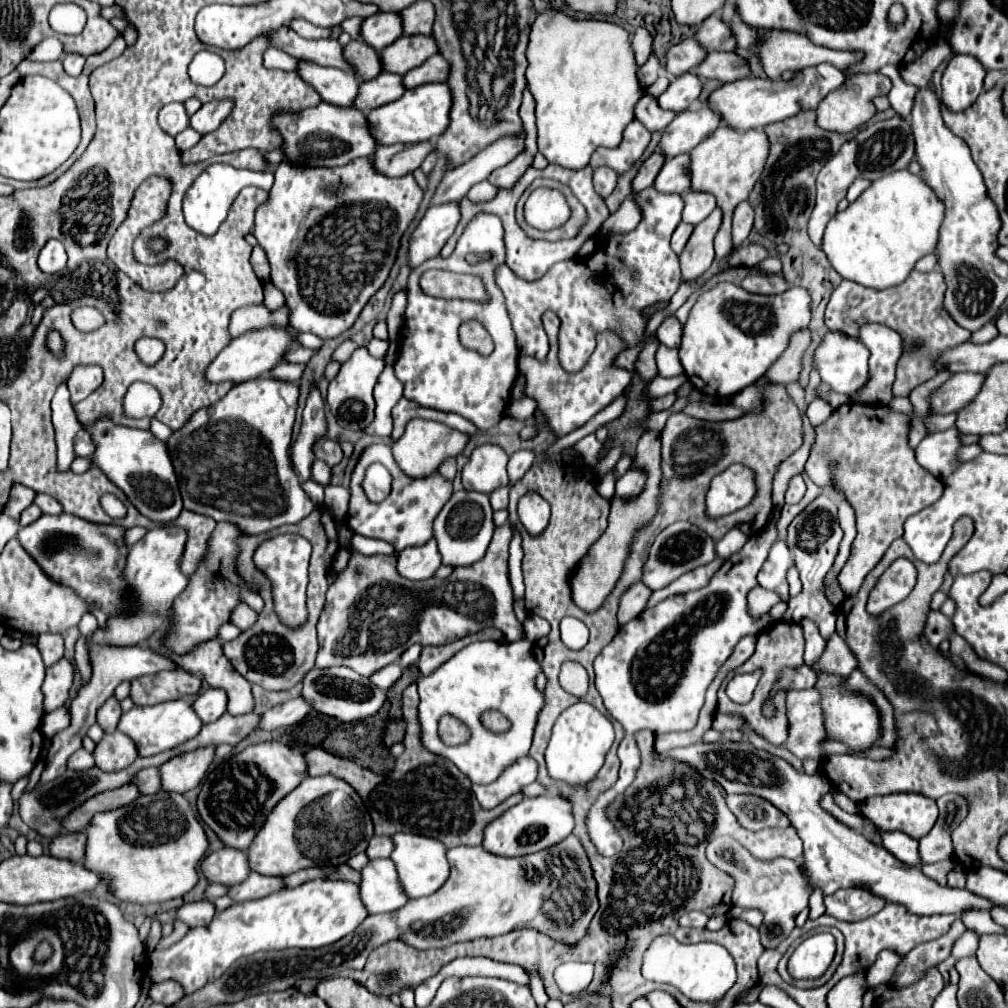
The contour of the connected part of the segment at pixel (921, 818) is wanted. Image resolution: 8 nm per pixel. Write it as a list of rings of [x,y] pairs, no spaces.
[[[917,793],[877,795],[861,805],[861,813],[881,829],[899,829],[915,839],[925,837],[937,823],[937,803]]]

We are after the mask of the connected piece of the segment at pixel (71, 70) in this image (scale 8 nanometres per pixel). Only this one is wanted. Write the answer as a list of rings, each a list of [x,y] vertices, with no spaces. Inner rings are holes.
[[[65,53],[63,55],[63,65],[65,65],[65,71],[71,77],[79,77],[81,71],[83,71],[83,65],[85,65],[85,57],[79,55],[79,53]]]

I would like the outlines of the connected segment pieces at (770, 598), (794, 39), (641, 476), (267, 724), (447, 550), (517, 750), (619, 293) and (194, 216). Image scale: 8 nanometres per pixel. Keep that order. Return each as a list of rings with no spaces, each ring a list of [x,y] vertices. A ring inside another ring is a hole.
[[[759,585],[755,589],[751,589],[751,593],[747,595],[747,601],[749,601],[749,613],[755,617],[755,619],[761,619],[765,615],[769,615],[771,607],[777,605],[781,601],[777,593],[771,593],[767,589],[761,589]]]
[[[765,31],[763,35],[763,43],[757,47],[757,53],[761,57],[761,63],[763,63],[763,69],[767,73],[769,79],[779,79],[781,73],[785,69],[791,69],[791,71],[801,71],[805,67],[813,67],[813,65],[819,65],[819,63],[825,63],[829,61],[831,65],[835,65],[837,69],[845,71],[853,65],[857,65],[865,55],[861,51],[835,51],[835,49],[827,49],[827,47],[819,47],[815,43],[811,43],[805,35],[799,35],[799,33],[791,33],[791,31]]]
[[[629,467],[627,473],[617,481],[617,487],[615,487],[615,495],[621,497],[621,499],[635,499],[643,493],[643,487],[645,487],[645,481],[647,481],[647,473],[645,469],[641,467]]]
[[[303,697],[291,699],[287,703],[281,703],[261,715],[261,729],[273,731],[279,727],[289,727],[299,723],[303,717],[307,717],[313,711],[313,703],[305,701]]]
[[[509,486],[496,489],[495,493],[491,493],[489,497],[485,493],[475,493],[475,491],[453,493],[453,497],[445,503],[445,507],[441,509],[441,513],[437,515],[435,525],[433,525],[433,535],[439,543],[439,553],[443,557],[443,563],[459,567],[459,565],[471,565],[471,563],[479,561],[481,557],[485,557],[489,541],[495,531],[493,509],[495,511],[507,509],[508,500]],[[489,499],[491,505],[489,505]]]
[[[523,639],[515,643],[501,641],[481,641],[463,647],[455,657],[441,665],[431,675],[419,677],[419,721],[423,731],[423,745],[453,761],[459,771],[463,771],[471,783],[491,783],[505,767],[509,767],[519,757],[525,757],[531,749],[535,725],[541,709],[545,707],[545,693],[537,689],[535,679],[543,673],[539,661],[533,655],[533,643]],[[487,711],[499,711],[511,721],[511,729],[503,733],[489,731],[481,717]],[[441,715],[453,715],[461,719],[471,729],[471,739],[463,745],[449,747],[437,735],[437,721]]]
[[[649,187],[637,195],[637,203],[643,211],[641,223],[631,233],[611,237],[607,243],[607,253],[599,249],[587,261],[557,263],[537,281],[519,279],[507,265],[499,267],[497,285],[507,299],[507,311],[513,321],[521,355],[533,355],[539,361],[545,359],[549,341],[541,315],[549,309],[557,311],[565,325],[579,325],[579,329],[599,331],[615,329],[625,341],[635,345],[645,337],[647,321],[641,317],[641,311],[657,301],[669,301],[681,285],[679,257],[671,251],[669,239],[673,229],[681,223],[683,197],[665,195]]]
[[[215,163],[209,165],[189,187],[189,191],[185,193],[183,199],[183,213],[185,213],[185,221],[189,227],[193,227],[195,231],[203,233],[203,235],[213,235],[213,229],[217,229],[221,225],[221,221],[227,217],[231,203],[235,201],[237,193],[243,187],[259,187],[265,191],[271,191],[273,187],[273,171],[265,171],[265,173],[255,173],[255,171],[245,171],[245,169],[235,169],[223,163]]]

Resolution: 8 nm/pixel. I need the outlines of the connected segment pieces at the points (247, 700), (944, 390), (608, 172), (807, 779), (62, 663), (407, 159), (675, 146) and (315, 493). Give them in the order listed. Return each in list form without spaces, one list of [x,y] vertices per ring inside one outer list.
[[[209,641],[199,645],[195,651],[185,657],[171,655],[173,661],[189,673],[201,673],[211,687],[223,687],[229,695],[227,713],[245,715],[255,709],[255,699],[251,691],[251,683],[245,681],[223,657],[223,649],[219,641]]]
[[[955,373],[943,387],[931,395],[933,413],[955,413],[969,405],[981,391],[985,375],[981,373]]]
[[[609,167],[595,169],[595,173],[593,173],[593,185],[595,185],[595,191],[603,199],[607,199],[613,193],[613,189],[617,187],[617,173],[613,169],[609,169]]]
[[[725,741],[695,743],[689,747],[671,749],[663,755],[673,757],[675,761],[685,761],[685,763],[695,765],[703,777],[717,781],[725,789],[725,793],[729,793],[729,795],[757,795],[757,797],[771,801],[779,811],[783,811],[789,817],[791,825],[797,829],[797,835],[803,839],[803,863],[809,871],[809,883],[813,887],[821,887],[825,891],[825,895],[831,895],[843,887],[867,887],[873,895],[883,897],[887,903],[903,905],[909,913],[915,913],[915,915],[949,915],[951,913],[951,915],[961,917],[965,911],[971,911],[971,909],[991,911],[993,907],[997,907],[993,901],[989,901],[985,897],[977,897],[975,893],[969,893],[969,889],[939,885],[937,881],[923,875],[923,871],[919,867],[911,867],[911,865],[905,865],[903,861],[897,861],[897,857],[893,857],[883,845],[869,841],[865,835],[857,833],[855,829],[847,827],[845,823],[835,819],[831,813],[827,813],[821,807],[821,799],[831,789],[831,783],[825,775],[801,773],[793,765],[789,765],[785,759],[771,755],[765,749],[757,749],[749,741],[741,741],[741,743],[733,743],[733,741],[727,741],[727,743]]]
[[[65,657],[59,659],[55,665],[47,667],[47,677],[43,683],[45,713],[63,707],[67,699],[67,685],[71,685],[71,681],[73,681],[73,667]]]
[[[429,141],[421,145],[379,145],[373,155],[373,163],[383,175],[401,177],[419,169],[431,151],[435,151],[435,145]]]
[[[701,107],[697,111],[683,111],[667,125],[659,147],[667,159],[689,153],[719,125],[721,117],[717,117],[717,111],[709,107]]]
[[[305,481],[303,483],[303,491],[311,497],[311,501],[315,503],[315,505],[323,505],[323,499],[325,499],[325,495],[323,495],[323,487],[319,485],[319,483],[315,483],[315,481]]]

